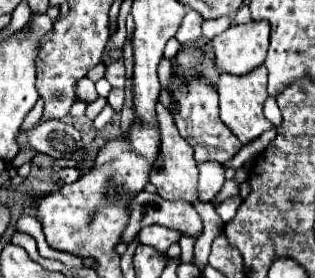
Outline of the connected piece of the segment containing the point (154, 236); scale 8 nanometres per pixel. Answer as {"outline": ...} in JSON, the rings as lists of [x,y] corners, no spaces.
{"outline":[[[147,225],[139,233],[141,243],[151,245],[151,247],[155,247],[161,253],[165,253],[169,249],[169,245],[177,243],[181,237],[183,237],[181,233],[177,233],[175,229],[165,229],[163,225]]]}

